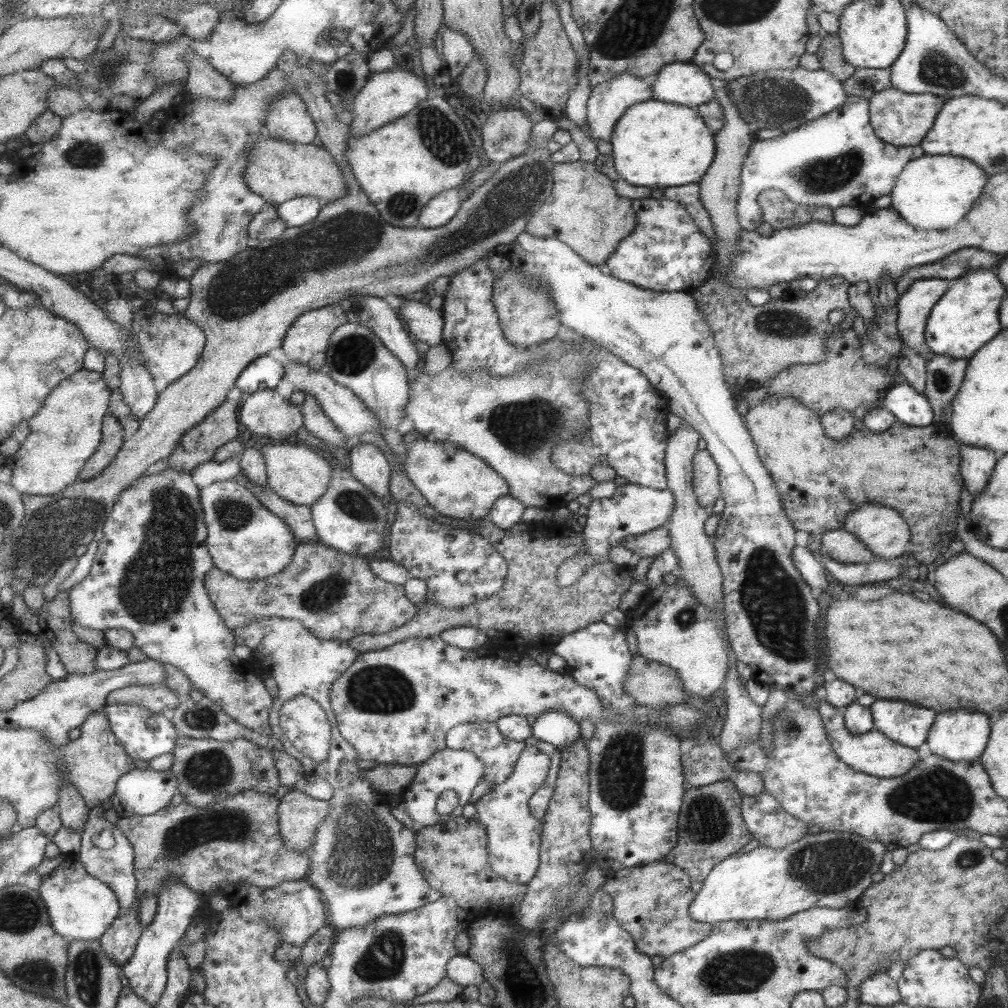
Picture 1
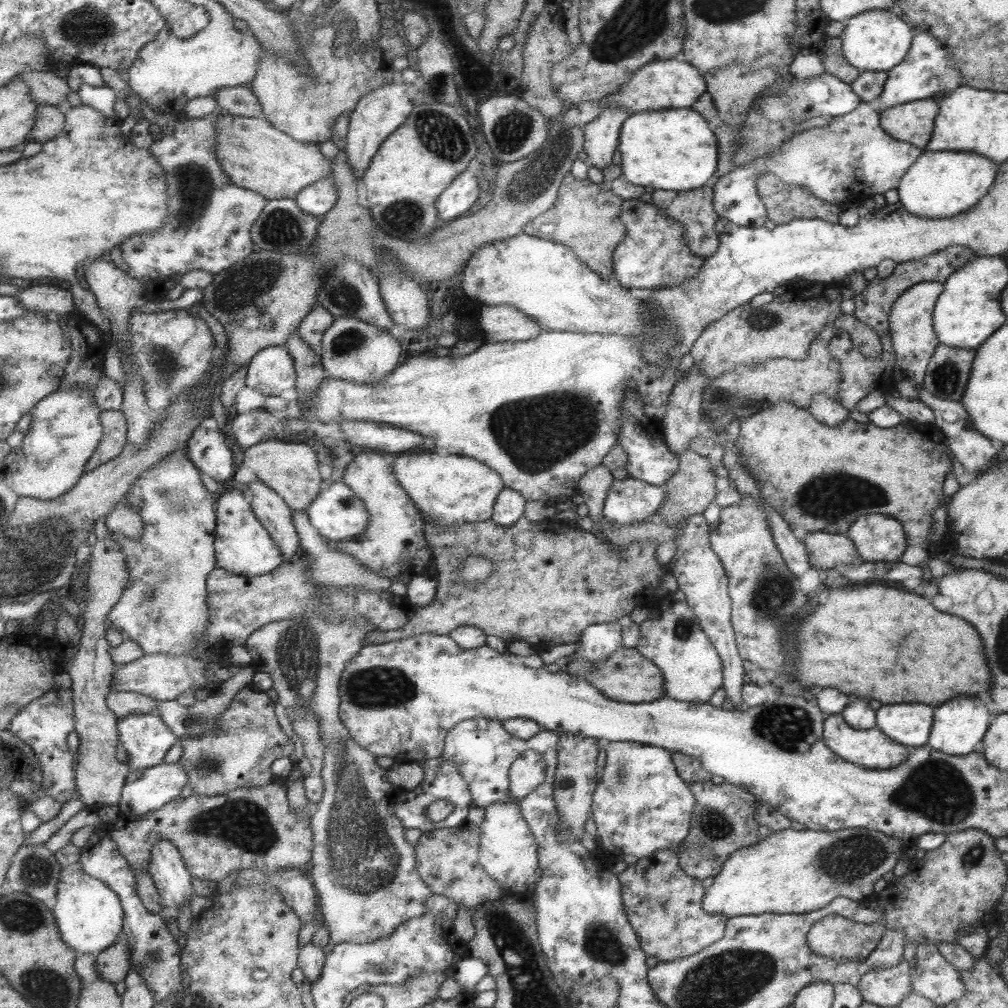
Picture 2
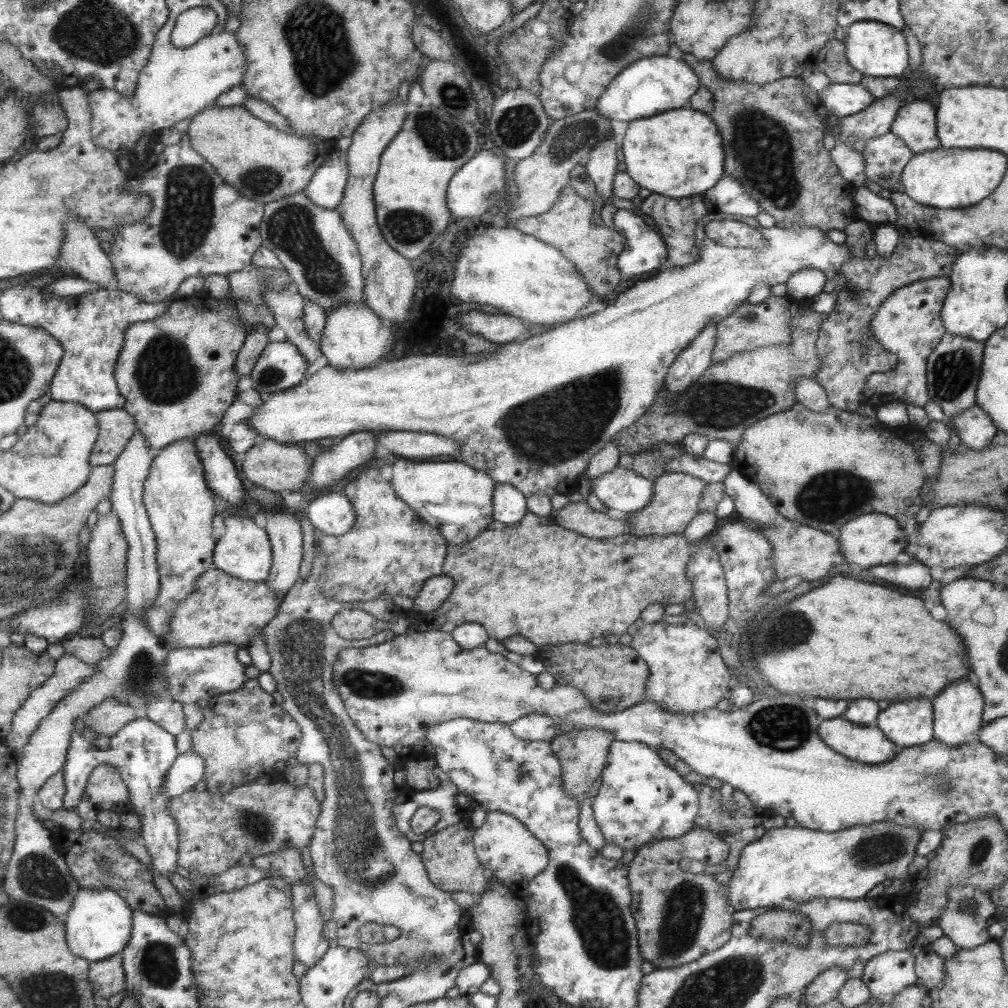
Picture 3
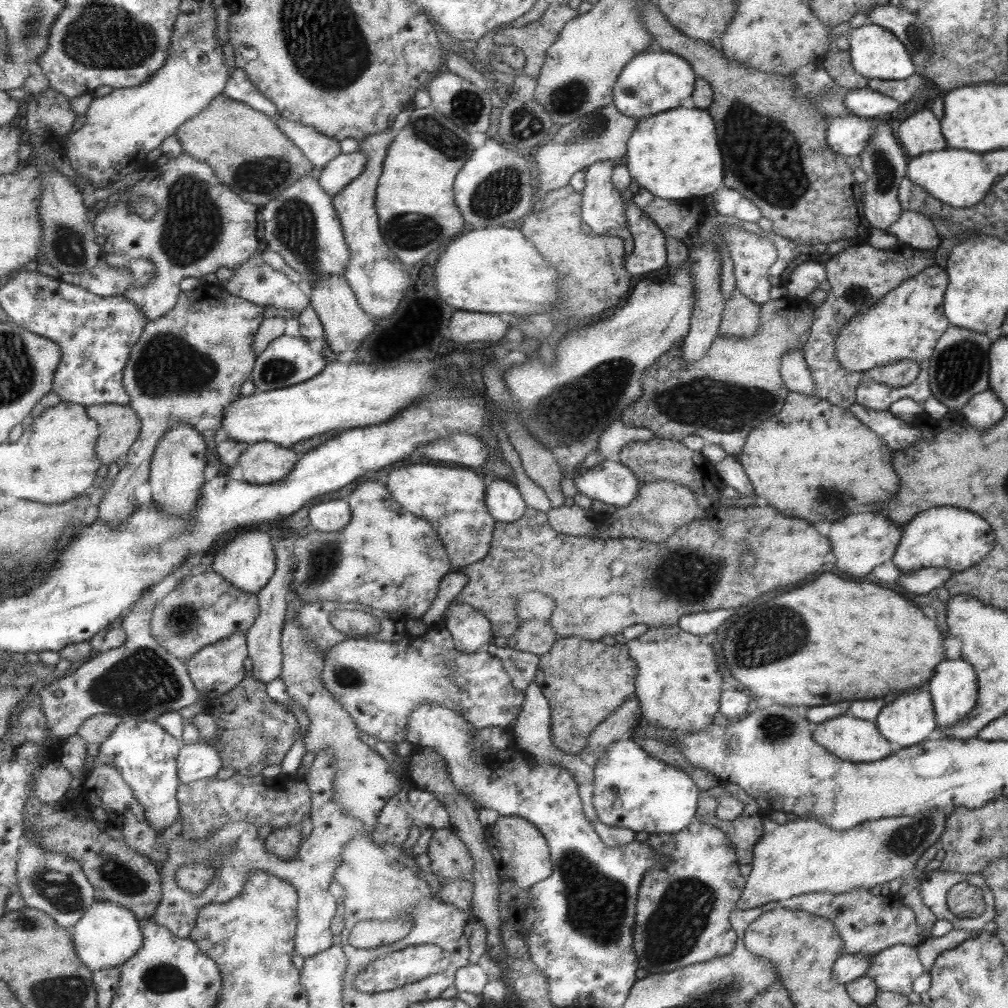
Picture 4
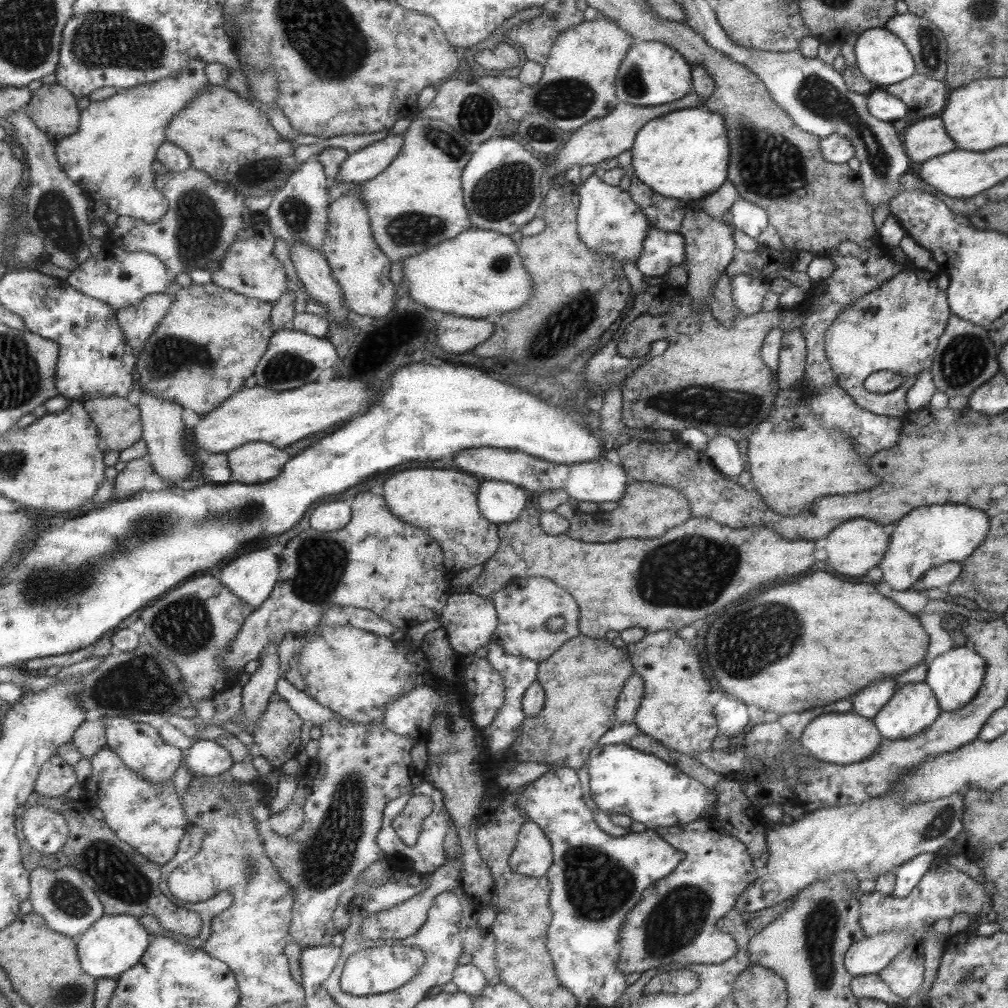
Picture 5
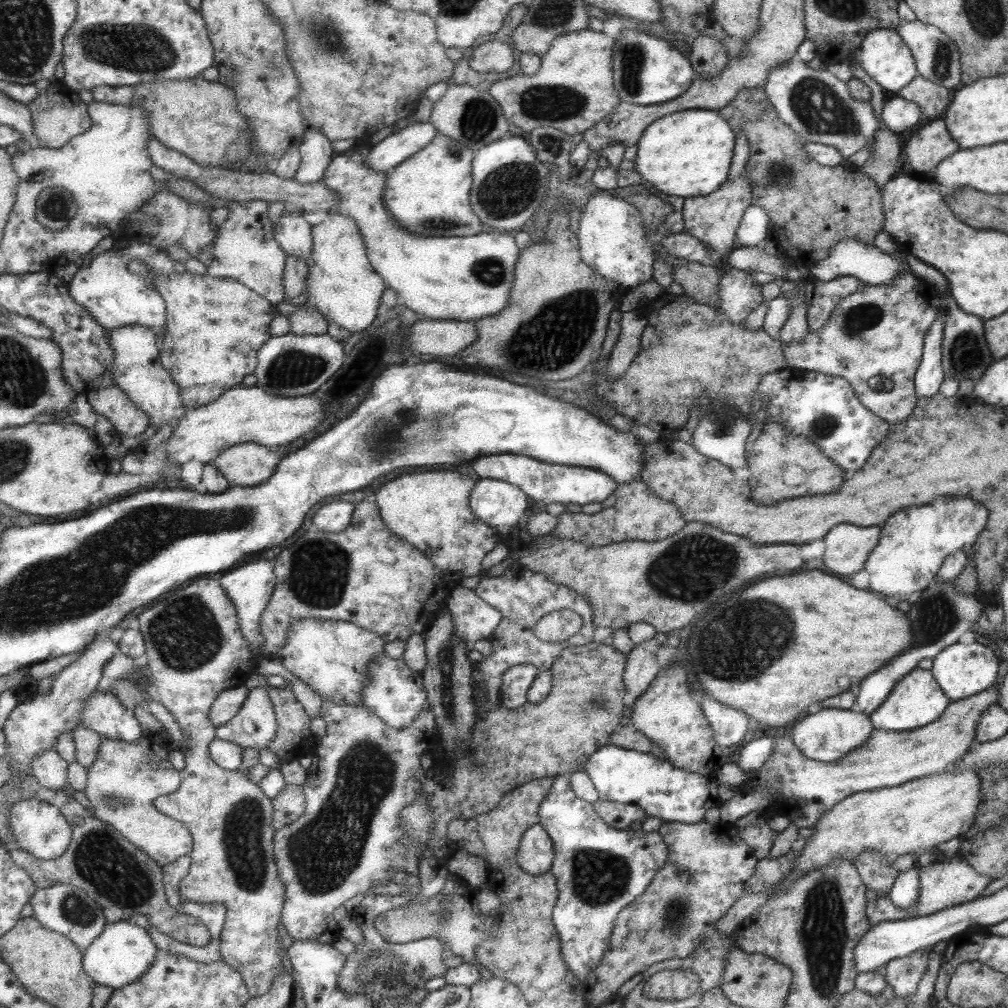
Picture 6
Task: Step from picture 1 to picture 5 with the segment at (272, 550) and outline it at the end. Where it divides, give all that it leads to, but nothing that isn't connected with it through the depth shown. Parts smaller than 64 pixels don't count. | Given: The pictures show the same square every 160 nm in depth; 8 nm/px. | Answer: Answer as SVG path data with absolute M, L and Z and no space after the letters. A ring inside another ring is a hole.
M269 547L244 553L221 570L220 581L256 609L280 580L280 558Z

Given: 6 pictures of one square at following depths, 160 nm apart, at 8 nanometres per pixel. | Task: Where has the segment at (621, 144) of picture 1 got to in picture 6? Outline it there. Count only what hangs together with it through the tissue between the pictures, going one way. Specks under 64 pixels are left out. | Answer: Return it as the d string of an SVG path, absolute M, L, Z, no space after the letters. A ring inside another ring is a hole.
M703 109L666 114L651 124L638 138L634 169L665 195L686 199L717 190L729 176L734 156L734 139L729 124L715 112Z

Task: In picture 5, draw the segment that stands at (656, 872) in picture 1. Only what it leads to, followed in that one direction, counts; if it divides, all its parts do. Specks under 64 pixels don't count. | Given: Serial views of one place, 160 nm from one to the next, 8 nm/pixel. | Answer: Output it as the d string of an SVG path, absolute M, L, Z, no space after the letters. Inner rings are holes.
M705 819L679 826L659 826L653 830L665 839L675 850L682 853L682 860L673 873L651 884L641 896L641 900L622 922L618 969L623 974L643 973L649 968L664 967L680 962L687 966L721 964L738 952L734 937L718 927L718 921L734 908L741 892L754 881L759 871L751 865L752 859L746 845L734 835L727 835L714 823L707 824Z

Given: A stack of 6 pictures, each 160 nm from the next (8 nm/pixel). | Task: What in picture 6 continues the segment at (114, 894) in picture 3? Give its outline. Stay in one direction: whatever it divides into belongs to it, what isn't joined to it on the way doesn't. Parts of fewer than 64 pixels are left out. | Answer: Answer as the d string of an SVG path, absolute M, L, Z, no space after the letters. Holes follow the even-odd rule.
M122 920L108 924L106 929L94 940L93 944L84 953L84 969L95 983L100 986L107 986L115 992L135 984L141 977L147 974L147 969L154 964L155 957L159 954L158 946L144 926L137 926L132 920Z

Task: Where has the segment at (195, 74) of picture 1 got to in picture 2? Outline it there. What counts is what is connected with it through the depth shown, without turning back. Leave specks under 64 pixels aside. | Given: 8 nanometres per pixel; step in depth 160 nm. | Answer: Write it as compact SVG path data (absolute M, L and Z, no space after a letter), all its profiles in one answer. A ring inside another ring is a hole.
M237 86L235 88L223 88L215 90L212 94L225 112L235 116L254 117L262 112L261 101L250 88Z

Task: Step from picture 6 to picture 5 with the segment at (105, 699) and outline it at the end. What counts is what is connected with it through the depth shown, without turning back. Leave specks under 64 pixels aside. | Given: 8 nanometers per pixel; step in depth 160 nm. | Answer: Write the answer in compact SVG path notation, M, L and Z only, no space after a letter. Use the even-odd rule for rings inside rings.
M106 716L103 719L106 720L108 747L116 752L129 768L156 786L162 786L167 780L171 781L183 762L184 750L168 743L160 729L152 724L135 722L134 719L123 716Z

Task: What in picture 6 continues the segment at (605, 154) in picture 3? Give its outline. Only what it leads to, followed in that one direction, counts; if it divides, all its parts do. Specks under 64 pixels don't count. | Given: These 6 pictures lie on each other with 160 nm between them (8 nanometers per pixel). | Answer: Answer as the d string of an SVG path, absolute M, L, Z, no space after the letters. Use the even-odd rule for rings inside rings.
M595 189L585 209L576 216L581 259L591 270L625 288L653 280L655 254L640 212L610 190Z

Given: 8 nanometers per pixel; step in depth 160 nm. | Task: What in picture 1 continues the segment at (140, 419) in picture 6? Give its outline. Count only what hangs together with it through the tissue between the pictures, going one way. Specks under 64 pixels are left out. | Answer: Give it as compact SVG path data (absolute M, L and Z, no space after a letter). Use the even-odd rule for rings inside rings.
M108 413L104 418L102 444L99 445L94 456L87 461L82 473L79 475L79 480L87 481L97 478L106 468L113 464L113 461L121 452L123 443L126 441L123 438L123 427L119 418L115 418L114 415Z

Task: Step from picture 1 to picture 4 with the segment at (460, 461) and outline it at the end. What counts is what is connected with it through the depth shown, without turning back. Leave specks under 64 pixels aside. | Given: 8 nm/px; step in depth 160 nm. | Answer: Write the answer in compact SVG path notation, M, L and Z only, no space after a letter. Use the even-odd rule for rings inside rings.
M427 462L427 464L411 464L407 468L399 468L391 472L387 485L395 500L405 510L425 519L438 532L438 538L442 540L443 547L449 555L450 566L457 570L481 561L491 550L495 521L486 510L486 481L487 479L480 477L469 468L442 467Z

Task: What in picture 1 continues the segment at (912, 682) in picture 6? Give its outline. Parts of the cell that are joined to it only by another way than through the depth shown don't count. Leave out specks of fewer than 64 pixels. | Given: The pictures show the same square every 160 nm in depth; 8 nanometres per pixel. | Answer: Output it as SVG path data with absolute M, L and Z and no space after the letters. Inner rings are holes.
M884 698L873 700L868 707L873 718L873 729L891 741L912 749L926 742L927 733L934 721L934 711Z

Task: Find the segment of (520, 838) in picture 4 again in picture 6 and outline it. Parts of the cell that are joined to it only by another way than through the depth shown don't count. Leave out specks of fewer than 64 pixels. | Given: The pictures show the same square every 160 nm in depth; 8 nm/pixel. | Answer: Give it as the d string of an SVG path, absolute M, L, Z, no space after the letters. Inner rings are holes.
M538 822L522 834L516 857L518 866L532 876L545 874L550 869L554 860L553 842Z

